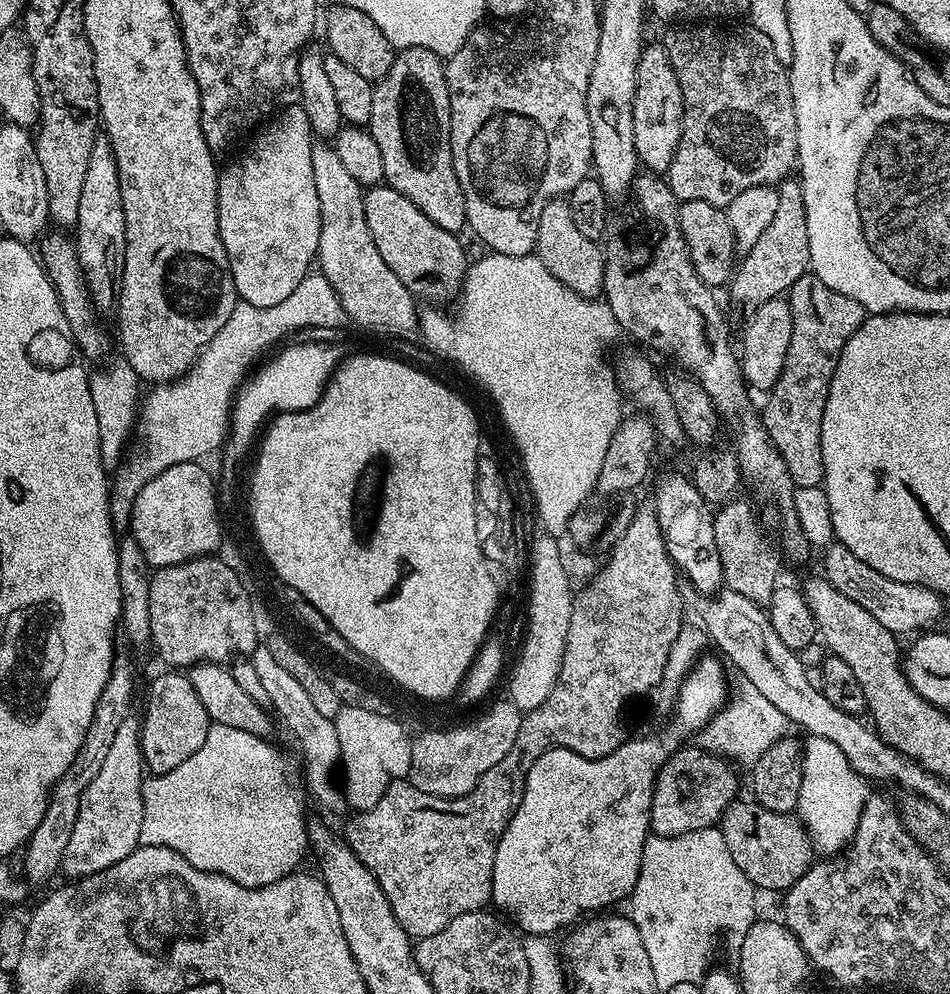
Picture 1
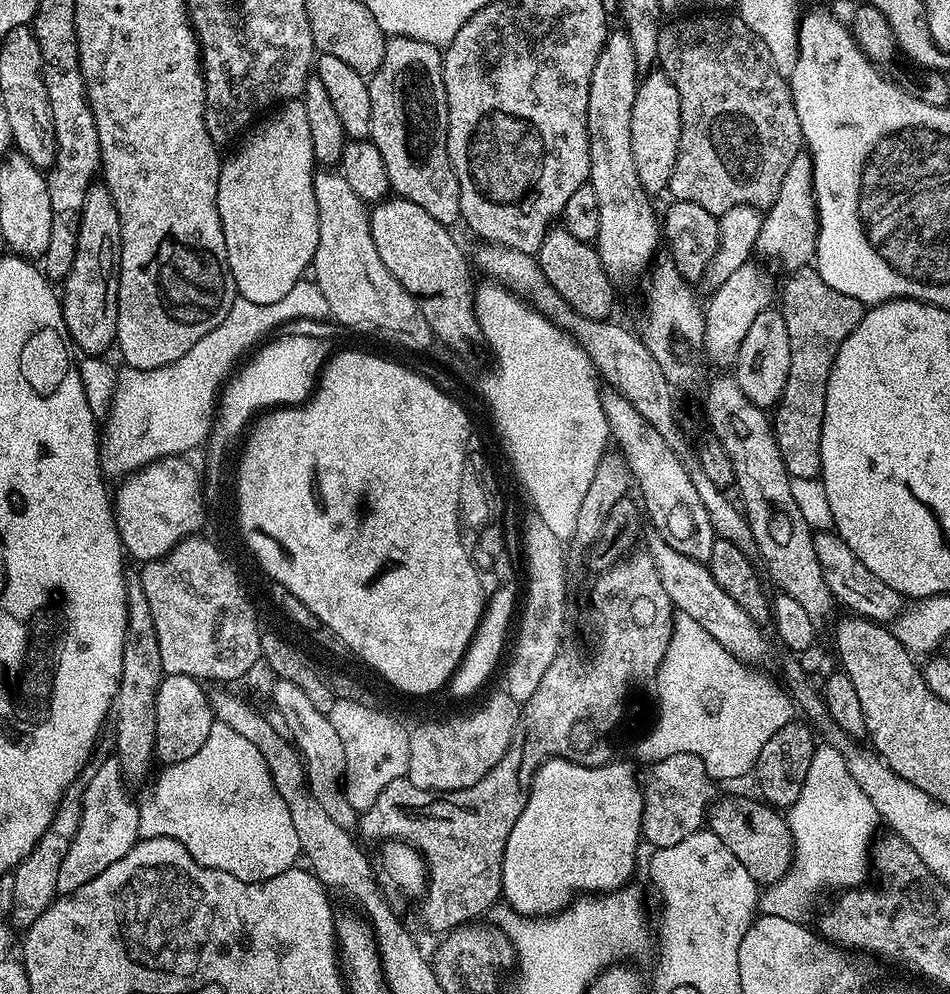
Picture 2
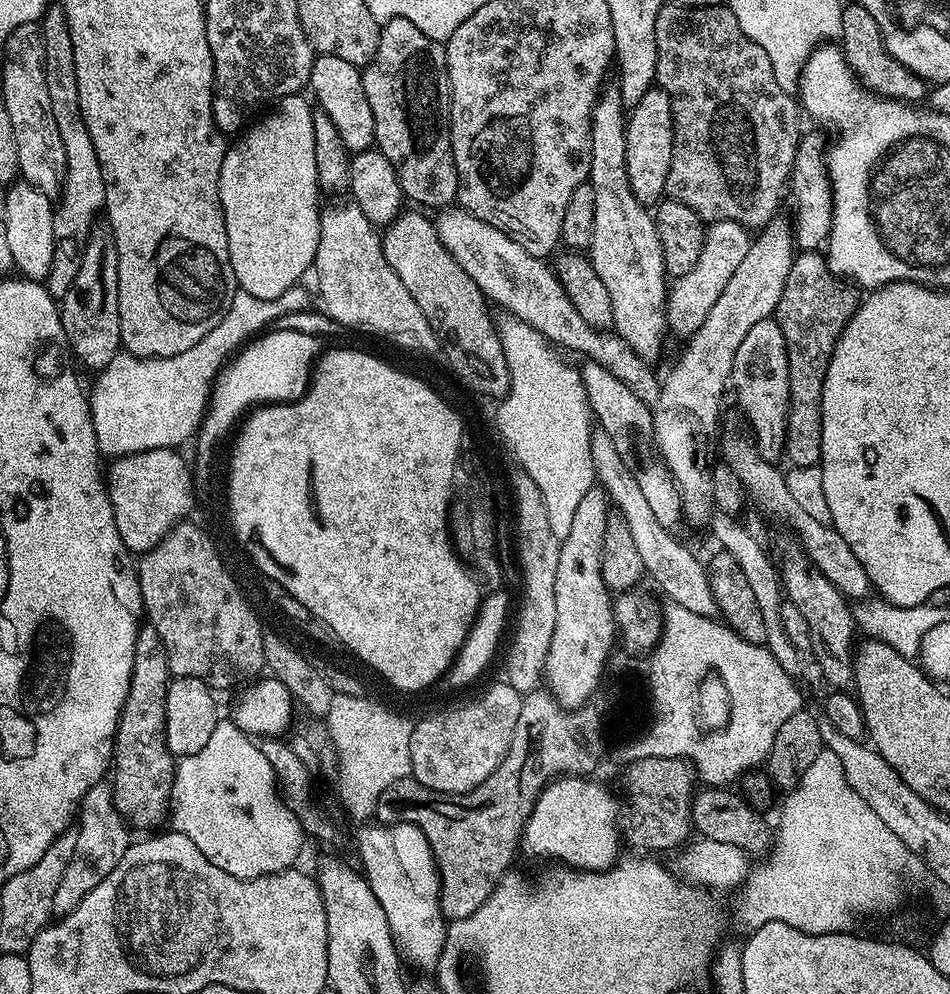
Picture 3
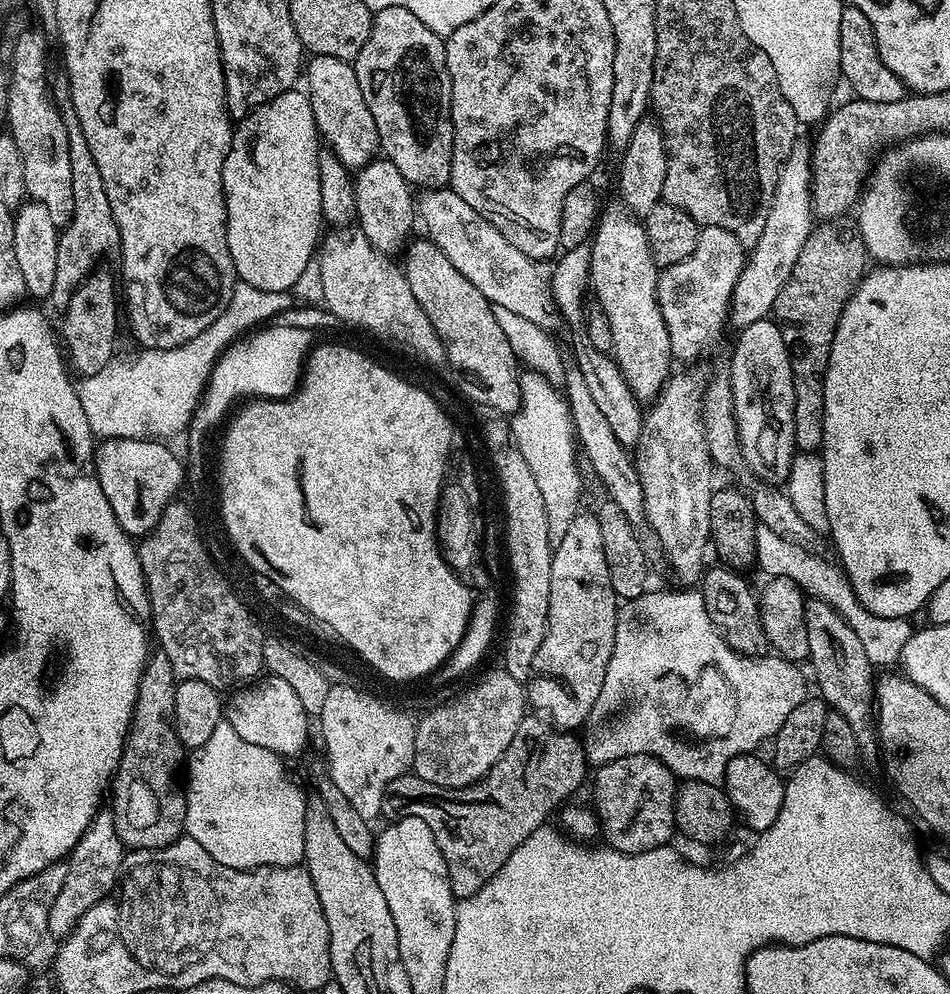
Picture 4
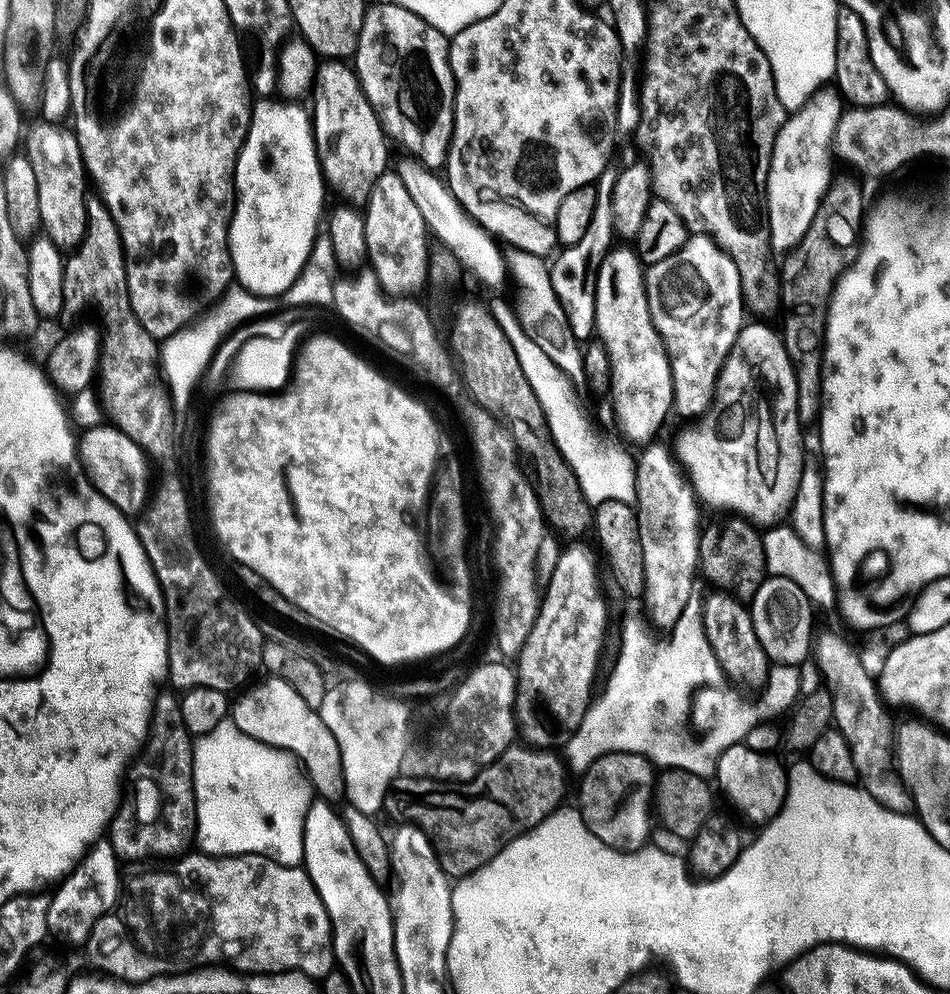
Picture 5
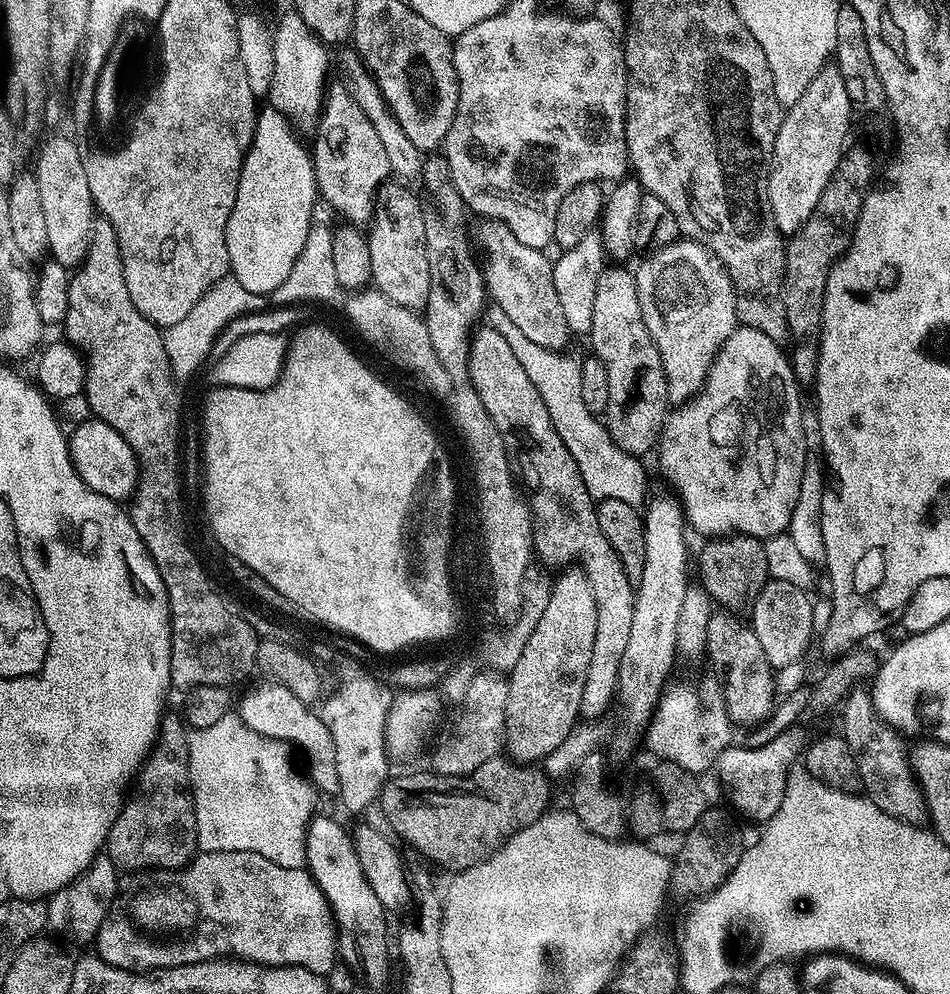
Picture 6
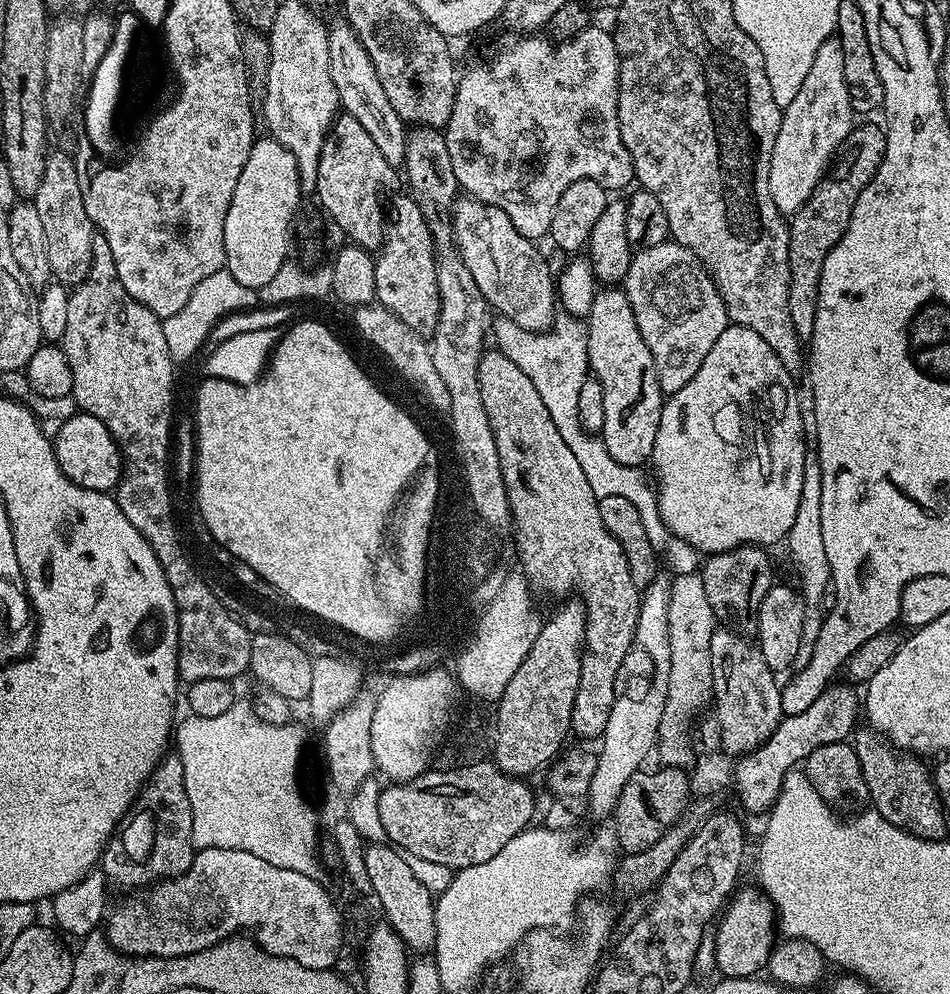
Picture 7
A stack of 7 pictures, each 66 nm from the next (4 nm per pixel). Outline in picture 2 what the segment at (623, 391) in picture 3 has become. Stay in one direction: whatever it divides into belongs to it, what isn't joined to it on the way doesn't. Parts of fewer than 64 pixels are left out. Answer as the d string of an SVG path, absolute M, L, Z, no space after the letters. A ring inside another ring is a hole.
M604 390L600 397L602 410L606 414L609 437L614 441L615 447L627 456L638 488L640 484L640 492L644 495L642 508L646 513L647 523L649 520L656 527L653 528L655 535L674 546L678 554L686 554L686 558L699 562L707 562L718 535L695 489L692 472L684 469L685 461L666 446L665 439L622 393Z

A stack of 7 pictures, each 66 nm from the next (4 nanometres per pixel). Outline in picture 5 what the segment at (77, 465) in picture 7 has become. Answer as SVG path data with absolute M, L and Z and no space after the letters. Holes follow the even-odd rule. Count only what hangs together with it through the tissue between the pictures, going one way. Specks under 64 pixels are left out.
M108 422L83 429L78 436L78 451L84 475L111 504L118 506L118 510L122 510L129 518L143 513L150 499L150 461L146 453L125 432Z

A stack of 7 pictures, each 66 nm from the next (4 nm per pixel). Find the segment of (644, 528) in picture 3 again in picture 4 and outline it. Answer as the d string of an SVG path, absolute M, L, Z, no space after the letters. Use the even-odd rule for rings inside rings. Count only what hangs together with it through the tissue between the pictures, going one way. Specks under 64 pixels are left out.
M574 366L574 368L569 367L567 369L563 384L562 390L568 401L576 439L582 449L583 457L585 454L589 464L596 471L597 478L604 483L608 490L608 493L606 493L607 499L612 500L618 506L622 506L622 514L626 514L626 518L631 524L634 526L643 525L645 518L642 484L636 473L636 466L629 449L624 448L618 442L618 438L614 438L614 430L610 430L606 418L598 411L598 405L594 403L594 398L591 397L590 390L586 387L586 381L582 379L579 367Z

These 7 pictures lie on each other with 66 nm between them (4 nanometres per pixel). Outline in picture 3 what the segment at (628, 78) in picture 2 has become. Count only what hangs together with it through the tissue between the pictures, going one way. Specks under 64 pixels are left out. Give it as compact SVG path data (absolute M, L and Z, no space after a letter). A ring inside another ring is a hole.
M612 86L605 87L600 95L596 97L596 105L592 111L592 121L590 122L590 175L587 183L592 185L594 190L594 238L590 242L590 246L586 249L586 255L592 261L594 270L598 270L598 278L602 278L607 292L610 293L610 302L614 302L614 332L629 344L630 350L638 354L639 358L647 362L655 362L660 356L660 351L664 348L664 332L668 328L668 314L666 305L668 303L669 285L666 283L666 273L664 271L664 259L662 258L662 242L658 242L658 230L656 229L655 215L650 211L649 205L638 202L638 198L634 198L634 190L630 190L630 178L626 178L626 107L620 97L617 89Z

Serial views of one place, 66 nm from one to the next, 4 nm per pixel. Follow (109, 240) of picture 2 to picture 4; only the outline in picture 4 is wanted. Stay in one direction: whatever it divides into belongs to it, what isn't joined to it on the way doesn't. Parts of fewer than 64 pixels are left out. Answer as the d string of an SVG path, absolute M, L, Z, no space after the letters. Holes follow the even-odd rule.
M104 266L89 272L77 288L72 289L72 297L66 301L68 308L64 316L68 319L68 344L66 340L66 360L71 371L83 378L98 374L117 355L116 352L116 296L118 300L118 280L107 272Z

